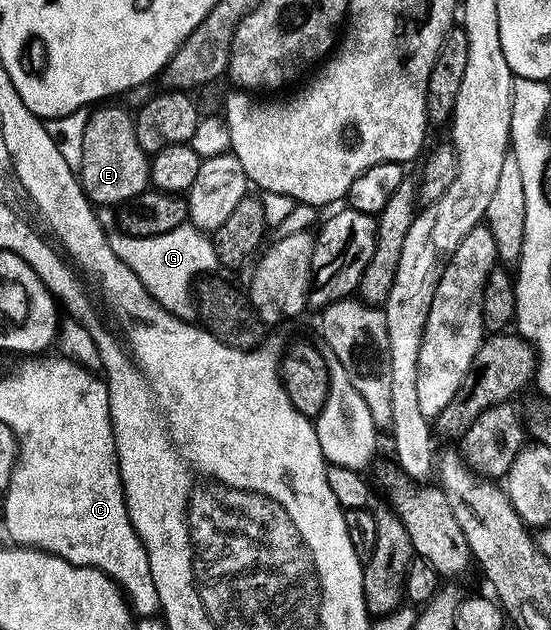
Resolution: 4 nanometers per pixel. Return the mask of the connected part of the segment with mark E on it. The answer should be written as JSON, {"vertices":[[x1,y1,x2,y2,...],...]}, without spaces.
{"vertices":[[98,106,89,113,84,127,83,158,76,175,91,204,125,206,151,187,150,156,136,138,134,116,119,106,106,107,110,106]]}

